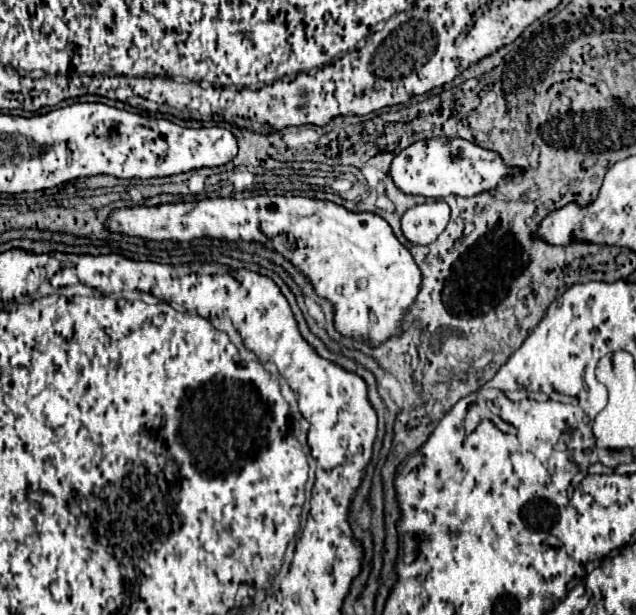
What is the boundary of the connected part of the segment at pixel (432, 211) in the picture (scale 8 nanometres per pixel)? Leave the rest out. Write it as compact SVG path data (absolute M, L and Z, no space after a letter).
M426 201L410 207L400 221L404 237L412 245L428 245L438 239L450 219L450 207L446 201Z

